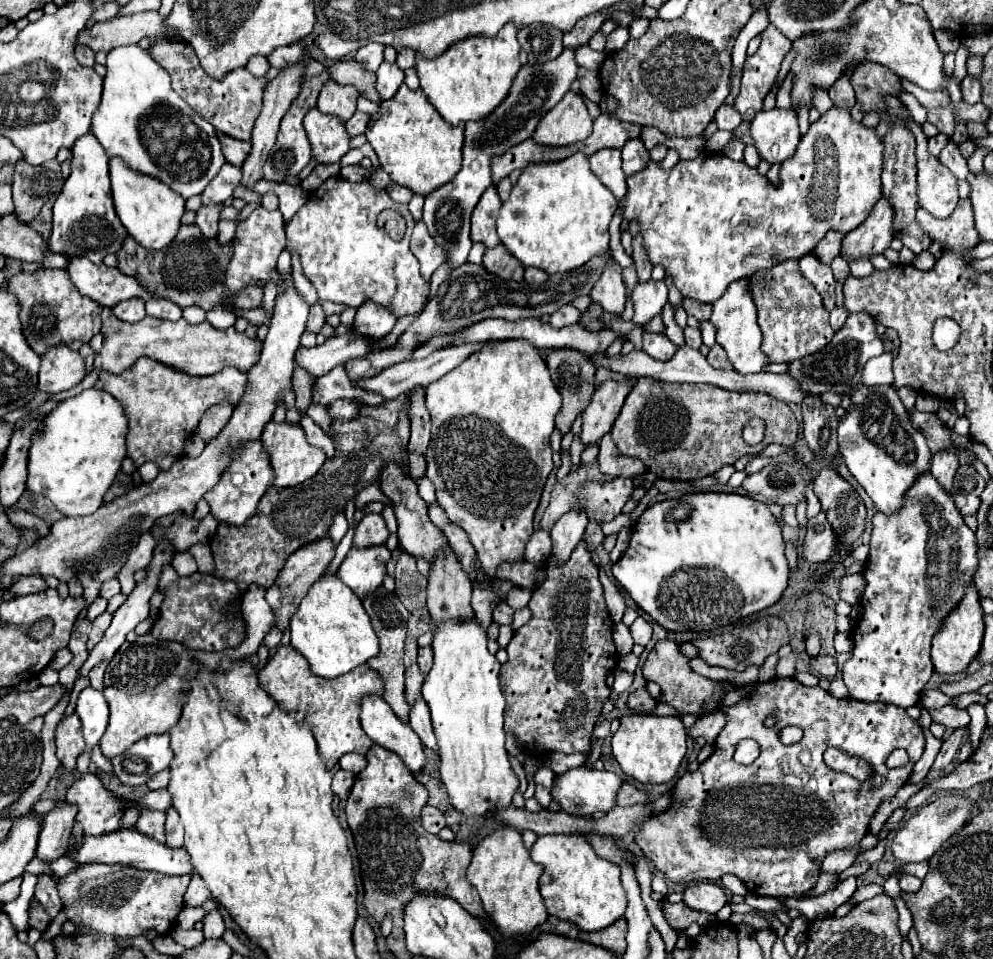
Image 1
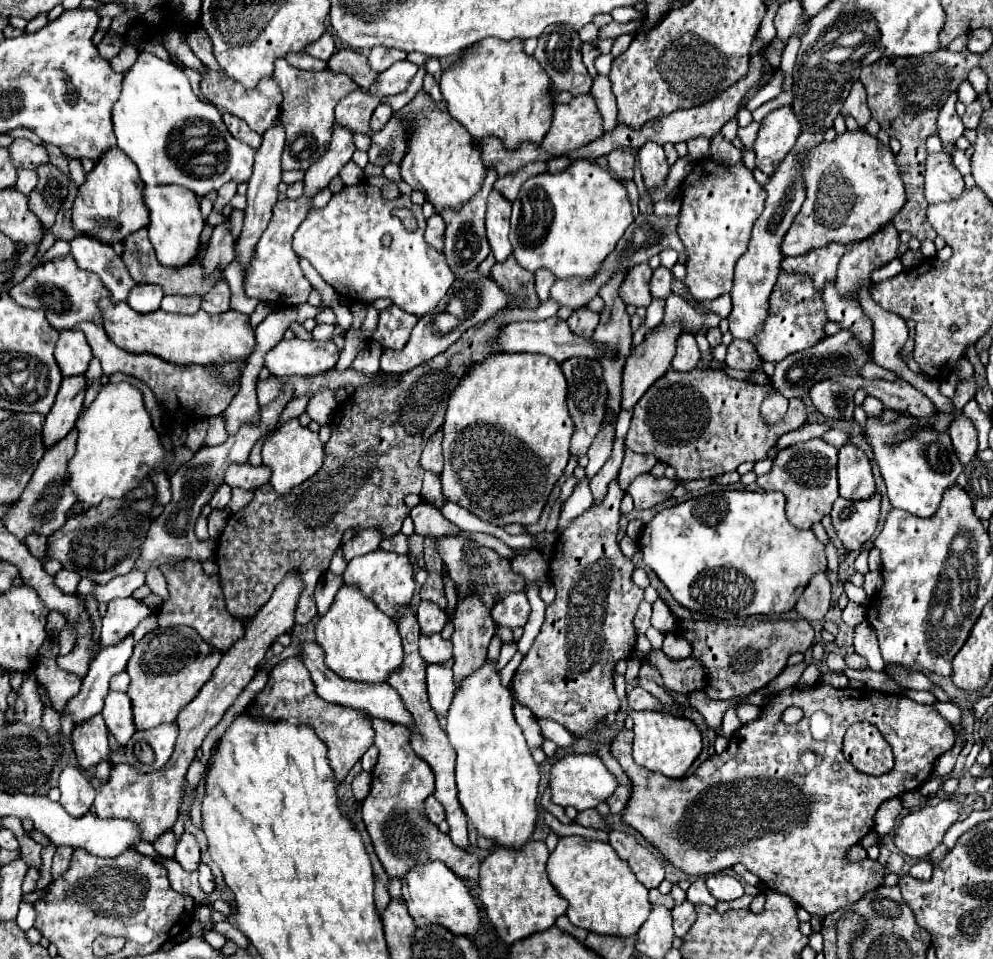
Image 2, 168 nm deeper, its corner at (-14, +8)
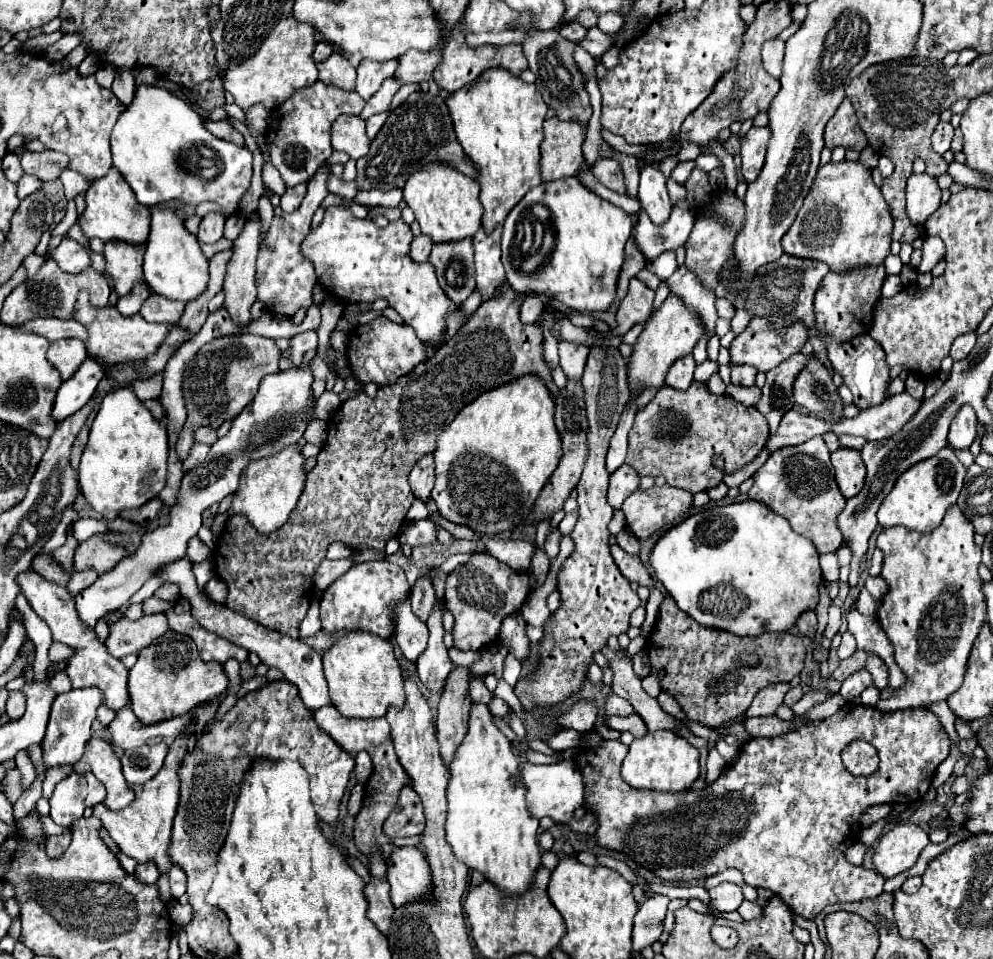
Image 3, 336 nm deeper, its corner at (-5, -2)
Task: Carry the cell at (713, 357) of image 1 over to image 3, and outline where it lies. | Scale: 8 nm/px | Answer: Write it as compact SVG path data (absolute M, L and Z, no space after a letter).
M734 365L732 367L732 383L734 385L744 385L744 387L752 387L756 381L756 369L750 365Z

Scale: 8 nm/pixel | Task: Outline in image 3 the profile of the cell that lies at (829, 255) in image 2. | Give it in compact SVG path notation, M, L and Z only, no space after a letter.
M734 255L726 261L726 265L720 271L718 277L718 287L716 287L716 297L728 299L734 307L746 309L752 317L764 317L774 323L774 327L790 327L790 323L800 321L806 327L814 327L814 293L822 281L822 277L830 269L826 263L818 263L812 259L798 259L794 255L782 255L780 259L762 265L750 281L740 281L740 271L738 263L734 263Z

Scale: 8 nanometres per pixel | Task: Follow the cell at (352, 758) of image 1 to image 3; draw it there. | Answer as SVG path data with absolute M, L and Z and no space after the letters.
M360 751L358 755L356 755L356 777L358 777L358 783L362 783L362 785L366 785L366 781L370 779L370 775L374 773L374 765L372 765L372 759L370 759L370 755L366 753L366 751Z

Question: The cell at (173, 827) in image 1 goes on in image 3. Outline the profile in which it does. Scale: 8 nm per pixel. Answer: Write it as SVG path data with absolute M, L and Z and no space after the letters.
M172 867L168 873L170 879L170 891L174 899L180 899L186 893L186 873L180 867Z

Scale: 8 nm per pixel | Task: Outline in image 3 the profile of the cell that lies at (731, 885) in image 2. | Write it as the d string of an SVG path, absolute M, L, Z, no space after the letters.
M720 883L718 887L710 889L708 893L712 899L712 905L718 911L736 911L738 905L744 901L742 887L736 883Z

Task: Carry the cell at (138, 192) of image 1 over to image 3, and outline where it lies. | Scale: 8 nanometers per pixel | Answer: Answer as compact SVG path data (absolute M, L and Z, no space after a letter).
M152 207L152 229L150 239L146 243L144 255L144 281L154 289L154 293L164 295L166 299L188 303L202 295L208 287L208 259L202 253L196 235L188 233L182 221L176 217L172 209L156 209Z

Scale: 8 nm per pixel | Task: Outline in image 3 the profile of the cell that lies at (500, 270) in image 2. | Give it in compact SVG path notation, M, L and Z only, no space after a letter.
M506 283L500 297L484 301L454 339L446 341L430 359L398 379L398 383L380 387L374 401L366 393L360 393L358 397L342 403L342 407L328 421L328 439L318 455L316 467L308 473L296 509L282 529L262 535L254 531L254 527L242 515L228 519L214 551L216 573L228 585L226 607L236 613L244 613L264 627L298 639L298 625L306 617L310 597L314 593L314 571L326 559L328 545L342 541L354 551L382 551L388 539L396 537L404 527L406 513L414 501L414 493L408 485L408 473L422 455L436 451L436 437L440 431L450 425L458 411L462 411L466 403L472 403L478 395L512 383L528 373L544 381L544 385L552 391L552 399L558 397L560 389L554 385L550 367L546 367L546 361L542 359L542 331L538 325L520 323L520 293L512 291Z

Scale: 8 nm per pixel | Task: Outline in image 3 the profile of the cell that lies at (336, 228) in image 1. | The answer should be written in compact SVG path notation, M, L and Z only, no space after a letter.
M328 207L324 219L318 229L312 229L302 243L302 253L314 263L318 281L334 295L374 295L374 297L336 297L344 303L374 303L376 299L388 299L390 307L394 307L406 325L410 325L422 343L430 347L440 347L440 341L446 333L446 315L454 311L454 303L446 297L446 293L438 287L438 279L434 275L434 267L430 263L416 263L410 259L410 243L412 231L410 227L398 219L390 223L386 229L378 229L372 219L358 219L348 207Z

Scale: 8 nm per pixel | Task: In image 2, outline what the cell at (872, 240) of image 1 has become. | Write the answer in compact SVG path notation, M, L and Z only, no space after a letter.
M889 221L883 233L875 233L875 237L867 237L867 241L855 241L855 245L845 245L845 255L835 279L839 293L857 297L861 281L869 281L873 269L899 257L899 243L899 231L893 221Z

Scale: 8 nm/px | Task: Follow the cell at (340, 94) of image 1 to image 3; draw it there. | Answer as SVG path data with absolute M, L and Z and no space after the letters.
M340 115L332 125L332 149L360 159L366 155L370 139L366 135L366 121L358 115Z

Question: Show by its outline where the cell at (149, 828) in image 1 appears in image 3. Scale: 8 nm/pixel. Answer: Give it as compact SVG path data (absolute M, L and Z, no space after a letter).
M142 863L142 865L136 867L134 877L136 877L140 883L150 885L150 883L156 883L156 879L160 877L160 873L158 873L158 869L154 867L154 863Z

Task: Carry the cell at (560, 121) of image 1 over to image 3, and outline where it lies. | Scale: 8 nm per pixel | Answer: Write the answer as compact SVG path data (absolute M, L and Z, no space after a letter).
M556 117L544 121L544 141L540 143L540 175L542 181L554 181L576 175L582 165L584 127L576 121L560 121Z

